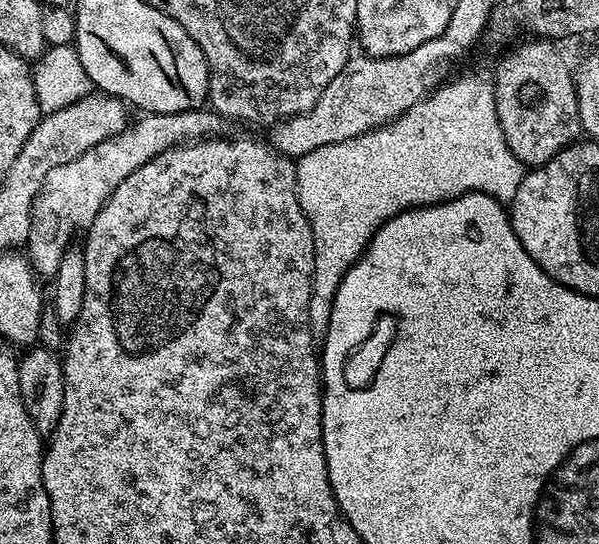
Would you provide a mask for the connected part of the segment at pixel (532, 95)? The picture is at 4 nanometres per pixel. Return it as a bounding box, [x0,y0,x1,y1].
[493,38,583,169]

